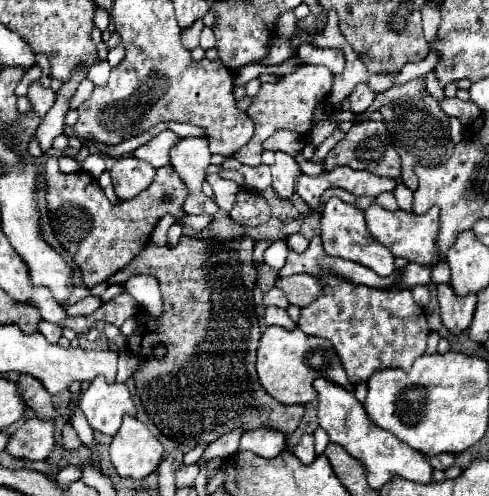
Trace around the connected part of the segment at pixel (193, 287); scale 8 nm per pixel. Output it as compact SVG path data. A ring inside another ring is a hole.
M185 235L175 247L157 247L153 243L147 243L147 247L127 267L107 279L109 285L123 285L133 275L149 273L155 275L161 285L161 295L165 301L165 313L161 321L157 321L157 325L145 325L145 313L139 315L139 327L127 339L127 349L135 355L141 355L135 383L147 415L157 425L157 429L175 443L195 447L199 435L223 435L231 431L231 427L239 427L239 423L243 423L243 429L271 427L281 431L285 439L289 439L303 417L303 405L283 405L273 399L261 387L255 371L255 351L261 331L251 295L257 279L257 271L253 267L253 245L255 243L251 237L233 241L205 241ZM157 343L163 343L167 347L167 355L163 359L147 359L147 353L153 353L153 347Z

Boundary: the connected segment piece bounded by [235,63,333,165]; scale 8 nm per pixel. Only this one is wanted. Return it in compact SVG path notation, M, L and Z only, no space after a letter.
M299 65L293 73L281 77L277 83L263 83L261 91L253 97L251 107L247 109L247 115L255 123L255 135L253 139L235 153L235 159L243 165L261 165L261 153L263 153L263 141L271 137L277 129L289 129L299 135L307 135L311 131L311 115L315 111L315 105L319 101L325 101L333 85L333 75L327 67L319 65Z

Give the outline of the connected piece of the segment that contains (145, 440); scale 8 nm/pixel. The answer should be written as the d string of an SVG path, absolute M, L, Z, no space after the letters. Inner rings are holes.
M127 415L111 441L109 455L121 477L145 479L159 467L163 445L137 417Z

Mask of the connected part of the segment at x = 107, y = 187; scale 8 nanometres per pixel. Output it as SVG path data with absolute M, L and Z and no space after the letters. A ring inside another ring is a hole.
M103 171L101 177L97 177L97 183L99 183L99 187L105 191L105 195L107 195L111 201L117 199L115 193L113 193L113 183L111 183L111 177L109 177L109 171Z

